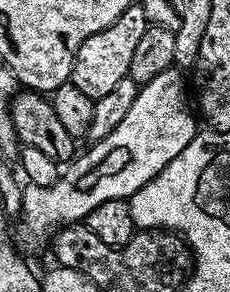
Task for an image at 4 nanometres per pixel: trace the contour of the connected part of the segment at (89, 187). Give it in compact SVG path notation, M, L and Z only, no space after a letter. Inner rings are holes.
M172 65L155 79L139 86L132 109L128 109L116 129L112 129L108 137L93 142L88 151L73 158L52 186L27 182L22 190L20 229L30 231L46 243L61 225L83 222L91 211L106 201L127 200L149 186L151 180L185 150L200 131L191 104L190 107L186 104L188 83L182 80L182 75L183 72Z

